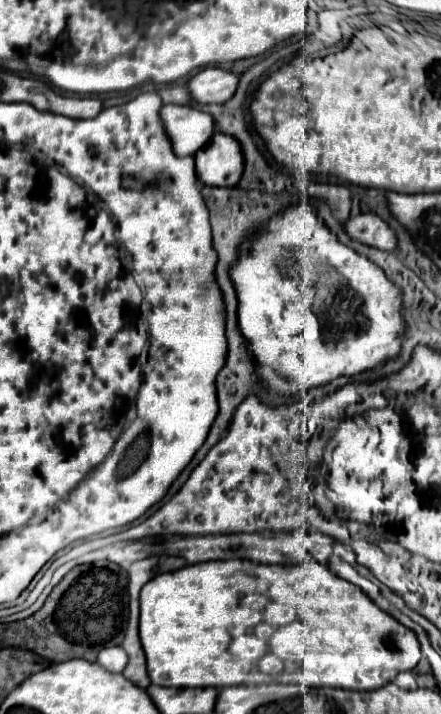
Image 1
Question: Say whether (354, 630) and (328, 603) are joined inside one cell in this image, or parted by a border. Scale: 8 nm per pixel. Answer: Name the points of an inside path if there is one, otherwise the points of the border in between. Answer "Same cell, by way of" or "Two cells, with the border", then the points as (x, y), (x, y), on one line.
Same cell, by way of (339, 617)

